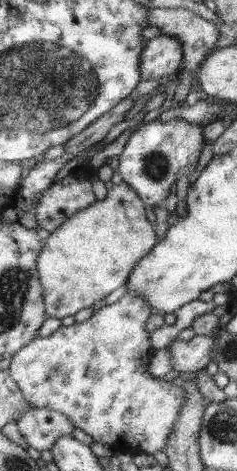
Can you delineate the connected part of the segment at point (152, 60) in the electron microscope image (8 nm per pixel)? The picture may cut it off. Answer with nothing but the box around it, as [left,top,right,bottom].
[141,33,183,82]

